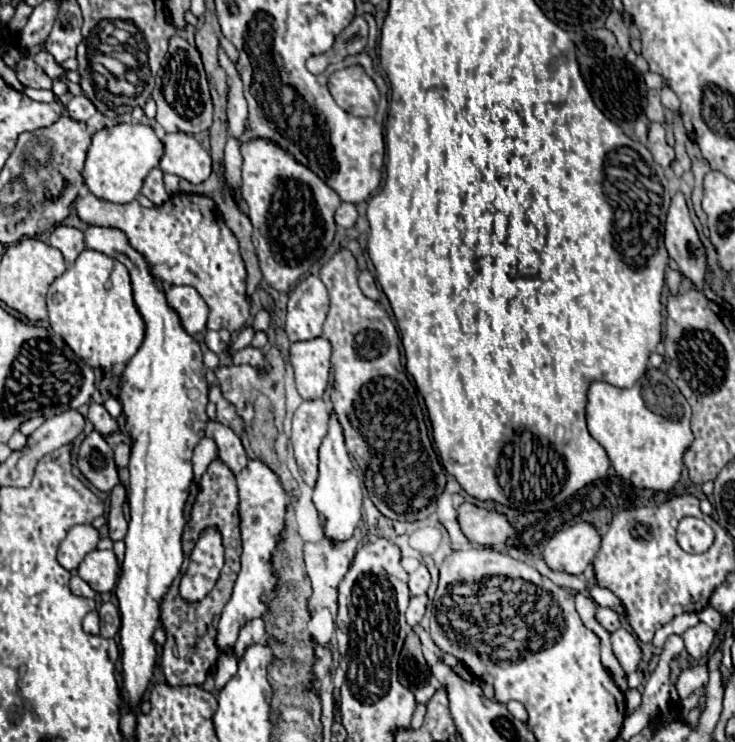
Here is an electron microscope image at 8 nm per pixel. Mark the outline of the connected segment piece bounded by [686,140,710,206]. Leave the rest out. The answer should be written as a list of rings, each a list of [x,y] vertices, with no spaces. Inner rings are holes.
[[[688,140],[688,142],[686,142],[686,150],[688,150],[688,156],[690,156],[690,160],[692,160],[692,172],[694,172],[692,202],[694,202],[694,206],[696,206],[696,204],[702,200],[702,180],[704,180],[704,176],[710,172],[710,166],[708,166],[708,162],[704,162],[704,158],[702,158],[696,142]]]

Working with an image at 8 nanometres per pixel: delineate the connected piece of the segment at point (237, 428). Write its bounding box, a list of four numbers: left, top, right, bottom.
[210,386,242,434]

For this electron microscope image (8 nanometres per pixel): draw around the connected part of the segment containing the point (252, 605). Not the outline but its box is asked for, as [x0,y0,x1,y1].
[214,460,288,654]

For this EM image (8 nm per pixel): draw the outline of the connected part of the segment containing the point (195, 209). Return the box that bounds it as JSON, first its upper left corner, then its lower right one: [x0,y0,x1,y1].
[70,194,250,332]

